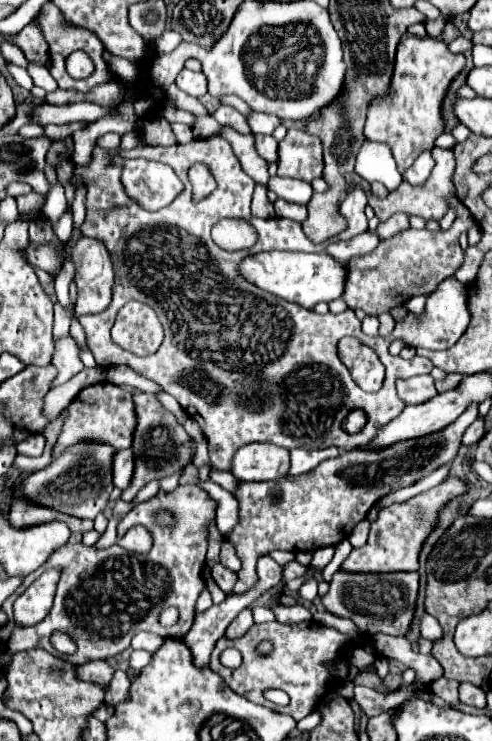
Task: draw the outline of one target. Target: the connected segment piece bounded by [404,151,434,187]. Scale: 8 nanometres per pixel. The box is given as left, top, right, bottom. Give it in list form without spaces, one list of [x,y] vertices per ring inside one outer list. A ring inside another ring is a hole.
[[[424,151],[424,153],[418,157],[418,161],[416,161],[412,167],[406,169],[406,173],[404,173],[404,181],[412,183],[412,187],[422,187],[420,183],[428,179],[432,167],[434,167],[434,159],[432,159],[430,151]]]

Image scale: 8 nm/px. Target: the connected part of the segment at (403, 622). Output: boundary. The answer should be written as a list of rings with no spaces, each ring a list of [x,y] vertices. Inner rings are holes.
[[[334,573],[330,591],[322,597],[322,605],[336,617],[352,619],[364,635],[404,635],[414,615],[418,593],[418,573],[380,573],[380,575],[352,575]]]

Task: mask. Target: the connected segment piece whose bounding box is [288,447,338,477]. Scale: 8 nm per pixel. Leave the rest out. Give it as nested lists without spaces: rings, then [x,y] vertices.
[[[328,447],[328,449],[292,449],[290,451],[290,477],[302,475],[312,471],[320,461],[336,457],[338,449],[336,447]]]

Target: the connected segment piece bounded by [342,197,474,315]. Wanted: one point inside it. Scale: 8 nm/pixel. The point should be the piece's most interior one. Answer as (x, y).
(413, 262)

